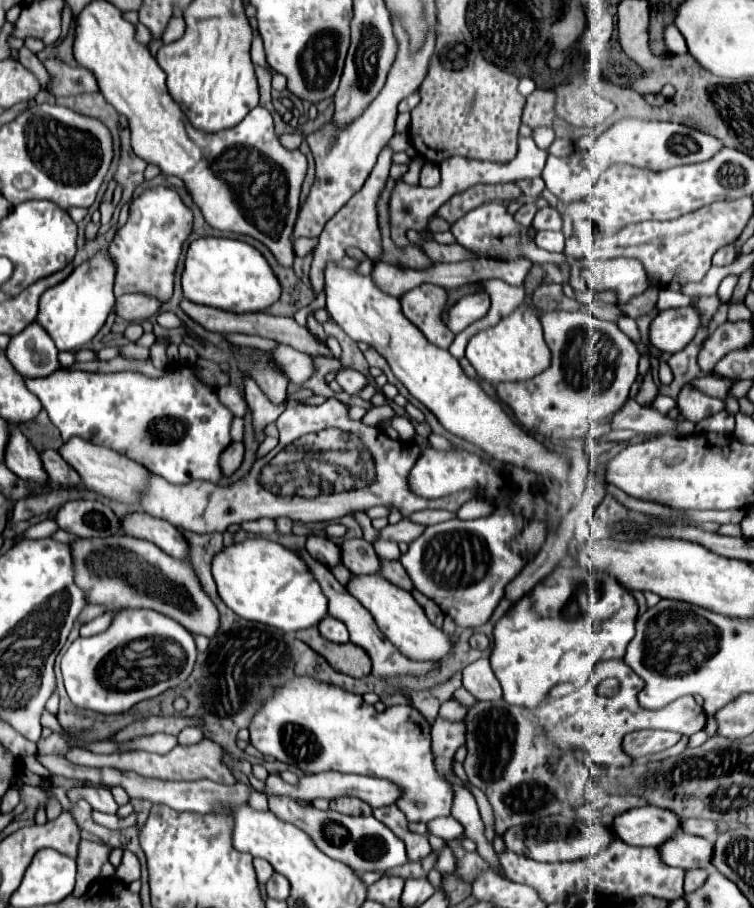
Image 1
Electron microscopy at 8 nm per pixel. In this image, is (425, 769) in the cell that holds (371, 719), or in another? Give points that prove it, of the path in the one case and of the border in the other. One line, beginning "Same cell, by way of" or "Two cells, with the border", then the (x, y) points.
Same cell, by way of (399, 746)

